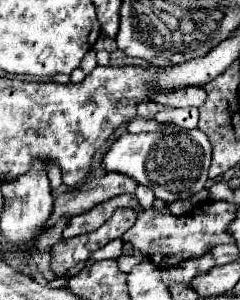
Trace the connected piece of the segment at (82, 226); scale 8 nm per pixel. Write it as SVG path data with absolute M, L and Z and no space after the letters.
M120 194L120 196L114 196L106 202L100 202L98 206L94 206L92 210L84 212L84 214L78 214L78 216L72 216L70 222L66 224L64 228L64 238L72 238L72 236L78 236L78 234L86 234L86 232L92 232L96 230L98 226L102 226L110 214L120 208L120 206L128 206L128 208L134 208L138 210L138 200L134 194Z

